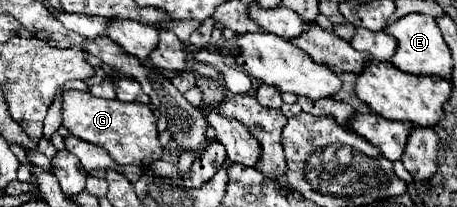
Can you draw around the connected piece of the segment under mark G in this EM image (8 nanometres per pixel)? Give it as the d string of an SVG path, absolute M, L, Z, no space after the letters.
M83 91L63 93L63 125L71 135L103 147L119 165L149 167L161 159L163 147L157 141L157 117L143 103L123 103L119 99L101 99Z

